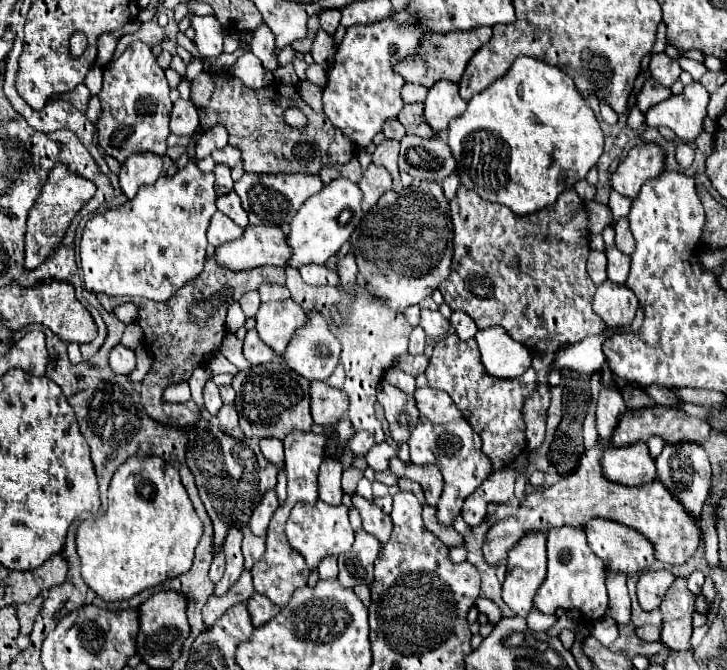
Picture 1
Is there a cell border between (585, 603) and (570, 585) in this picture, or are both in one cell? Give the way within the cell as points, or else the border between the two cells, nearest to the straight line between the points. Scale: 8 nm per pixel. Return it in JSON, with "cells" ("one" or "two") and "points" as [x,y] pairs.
{"cells":"one","points":[[583,592]]}

